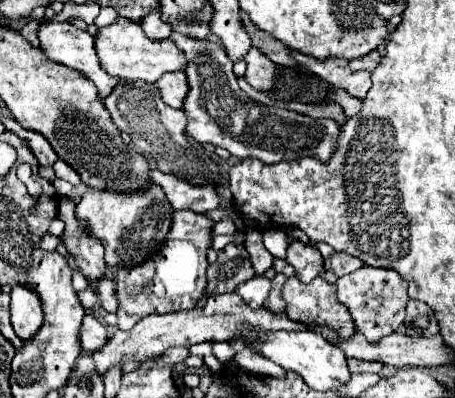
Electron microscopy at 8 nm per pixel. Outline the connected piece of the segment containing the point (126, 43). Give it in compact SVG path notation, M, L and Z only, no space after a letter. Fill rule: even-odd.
M116 18L110 26L98 28L96 32L96 54L100 66L110 76L124 76L124 80L146 80L156 82L164 72L176 72L186 68L184 54L170 40L154 42L142 30L140 24L126 18Z

